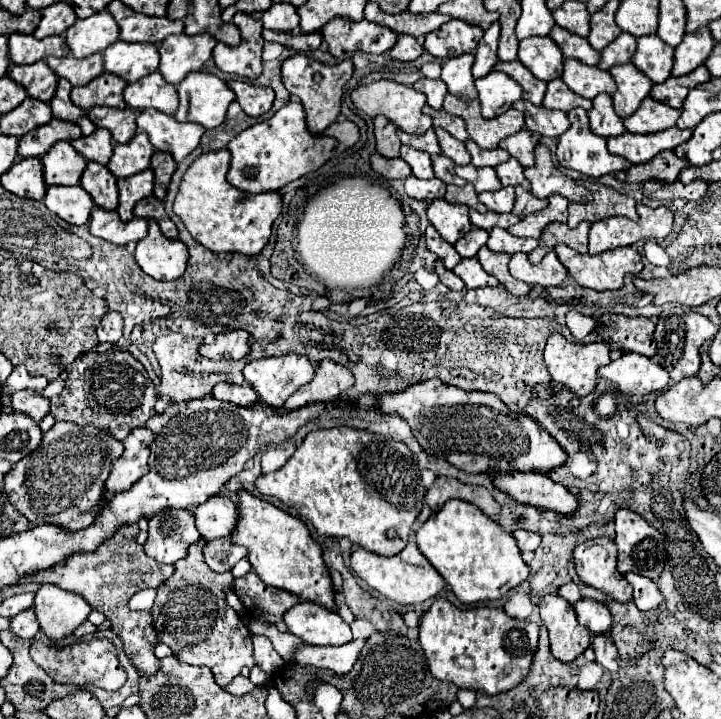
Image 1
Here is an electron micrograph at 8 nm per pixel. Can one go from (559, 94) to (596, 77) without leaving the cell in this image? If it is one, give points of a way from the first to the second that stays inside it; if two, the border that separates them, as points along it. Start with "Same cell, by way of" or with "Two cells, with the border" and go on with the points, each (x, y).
Two cells, with the border (561, 78), (566, 83), (566, 86), (570, 88), (572, 92), (575, 92), (576, 94), (583, 96), (584, 98), (589, 98), (590, 100), (592, 100)

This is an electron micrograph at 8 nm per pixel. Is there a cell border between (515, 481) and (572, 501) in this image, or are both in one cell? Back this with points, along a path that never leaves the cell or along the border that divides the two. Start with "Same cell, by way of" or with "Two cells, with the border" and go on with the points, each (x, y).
Same cell, by way of (536, 495), (548, 499)

